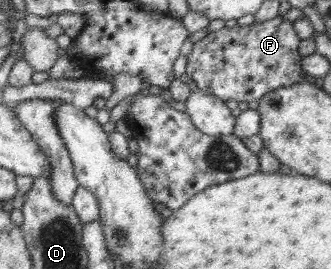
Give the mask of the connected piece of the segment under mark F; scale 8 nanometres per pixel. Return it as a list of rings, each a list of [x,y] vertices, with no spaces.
[[[283,16],[263,22],[253,22],[251,25],[223,27],[219,31],[208,32],[201,40],[193,44],[193,49],[186,56],[186,74],[195,81],[198,90],[209,92],[223,100],[255,101],[261,99],[266,93],[282,87],[289,87],[301,79],[302,61],[297,50],[302,39],[297,36],[293,22],[287,21]]]

